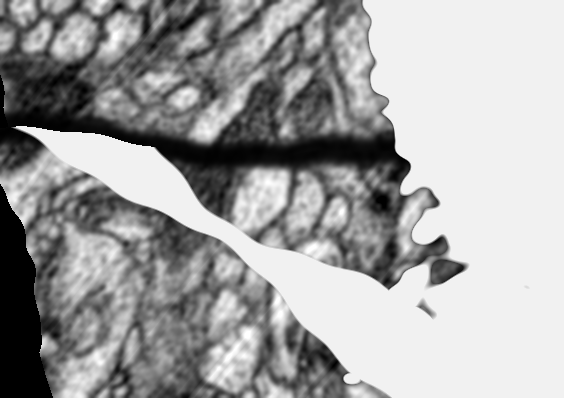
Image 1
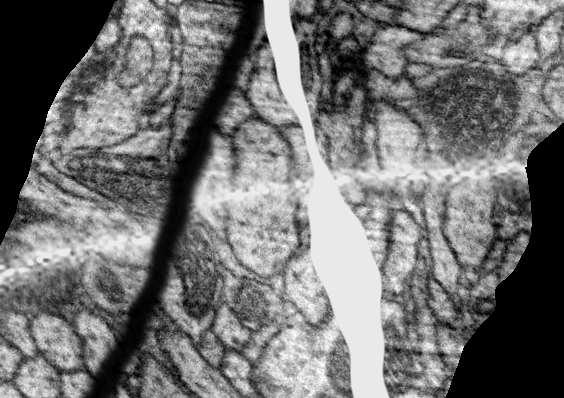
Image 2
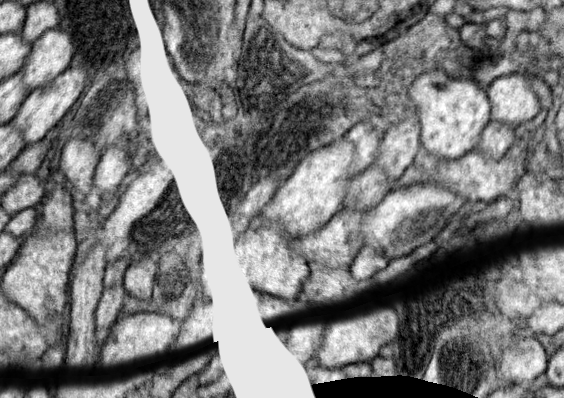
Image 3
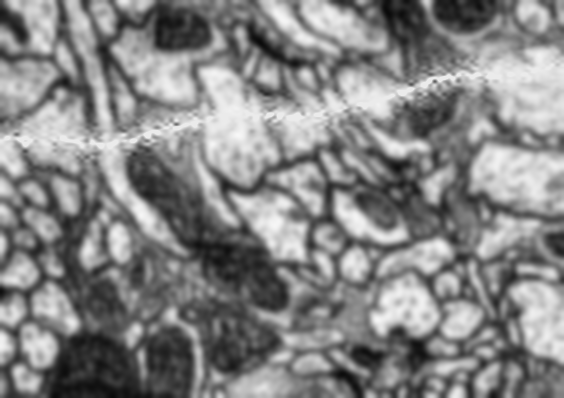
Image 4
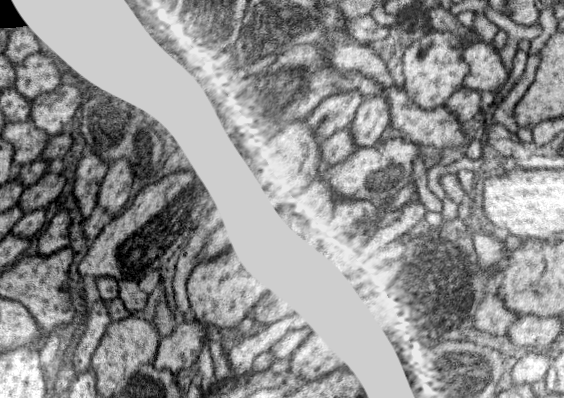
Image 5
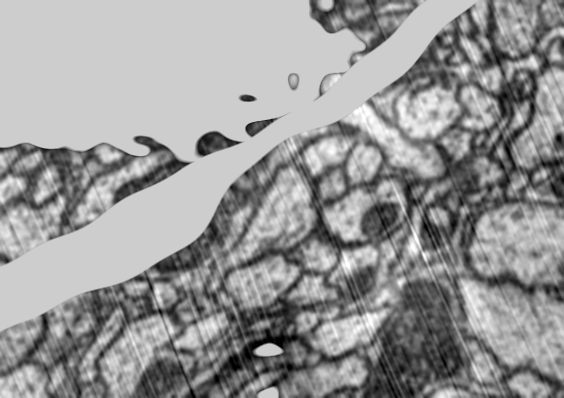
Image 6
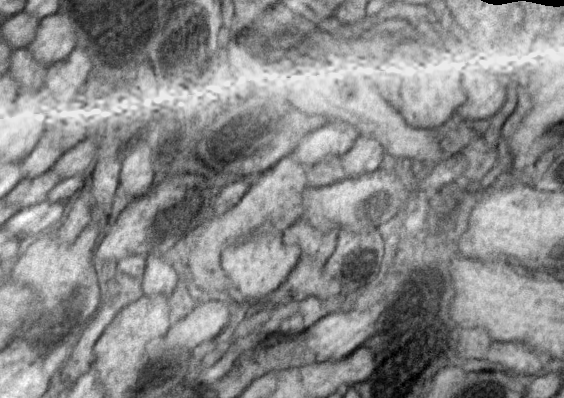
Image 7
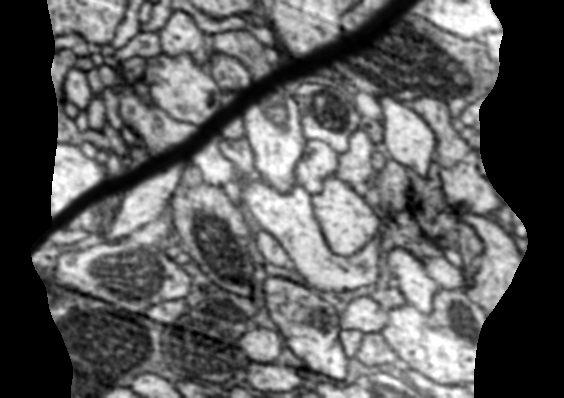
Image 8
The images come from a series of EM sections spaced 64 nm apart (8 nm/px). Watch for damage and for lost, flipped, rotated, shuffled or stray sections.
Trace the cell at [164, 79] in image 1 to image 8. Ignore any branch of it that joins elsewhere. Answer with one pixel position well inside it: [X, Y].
[268, 377]

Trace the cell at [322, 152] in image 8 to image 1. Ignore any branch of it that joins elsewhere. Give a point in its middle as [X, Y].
[308, 199]

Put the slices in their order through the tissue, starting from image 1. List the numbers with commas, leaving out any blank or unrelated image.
1, 2, 3, 4, 5, 6, 7, 8

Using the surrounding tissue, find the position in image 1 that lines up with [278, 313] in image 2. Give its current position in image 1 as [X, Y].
[340, 105]

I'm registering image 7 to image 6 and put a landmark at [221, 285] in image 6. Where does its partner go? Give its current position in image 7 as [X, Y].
[217, 259]

